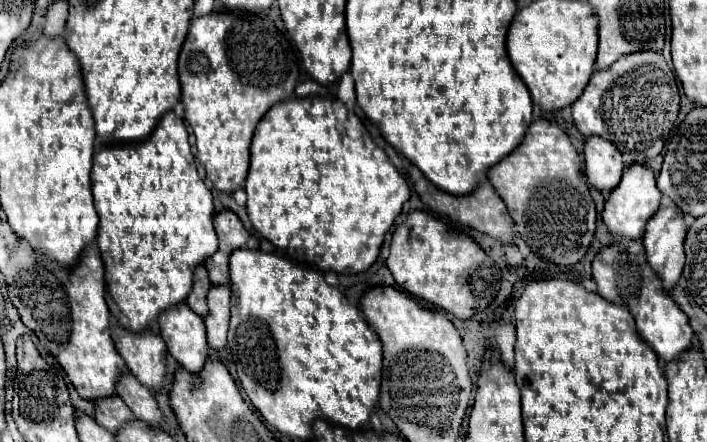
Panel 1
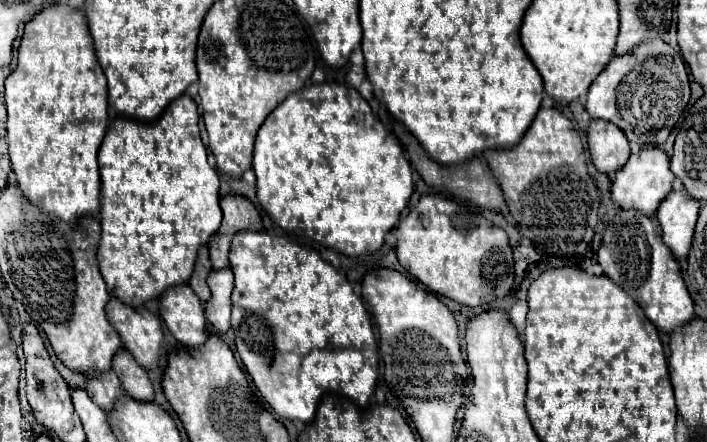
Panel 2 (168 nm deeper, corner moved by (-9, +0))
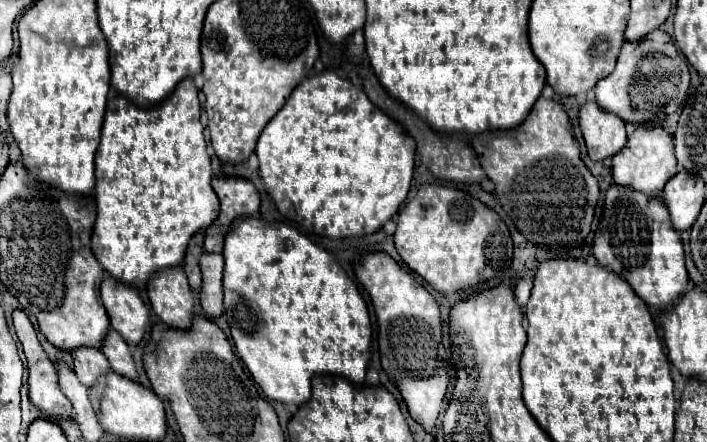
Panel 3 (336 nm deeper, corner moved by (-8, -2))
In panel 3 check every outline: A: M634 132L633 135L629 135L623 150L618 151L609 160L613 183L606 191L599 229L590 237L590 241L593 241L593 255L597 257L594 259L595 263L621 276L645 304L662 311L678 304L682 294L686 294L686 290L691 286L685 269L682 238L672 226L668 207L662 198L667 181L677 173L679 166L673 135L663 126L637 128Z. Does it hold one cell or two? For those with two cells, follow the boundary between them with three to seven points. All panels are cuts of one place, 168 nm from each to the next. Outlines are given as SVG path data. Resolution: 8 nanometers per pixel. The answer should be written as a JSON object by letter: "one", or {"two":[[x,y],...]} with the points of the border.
{"A":{"two":[[613,182],[617,185],[629,186],[644,194],[659,194],[661,196]]}}

